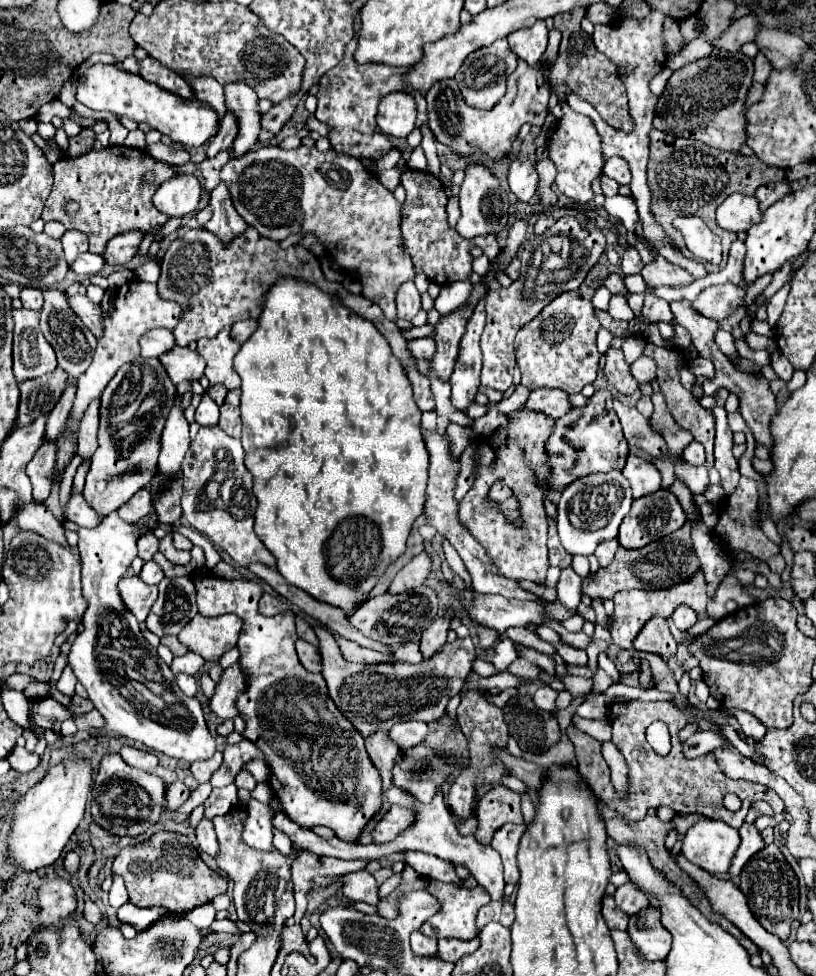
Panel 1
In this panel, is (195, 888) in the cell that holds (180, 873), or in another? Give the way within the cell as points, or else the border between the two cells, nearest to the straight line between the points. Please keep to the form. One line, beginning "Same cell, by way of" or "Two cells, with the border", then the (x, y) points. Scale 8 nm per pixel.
Same cell, by way of (184, 884)

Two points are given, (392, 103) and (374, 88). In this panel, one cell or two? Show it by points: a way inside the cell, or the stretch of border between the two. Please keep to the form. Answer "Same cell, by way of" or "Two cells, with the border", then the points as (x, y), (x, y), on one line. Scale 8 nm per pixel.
Two cells, with the border (378, 129), (376, 117), (378, 112), (378, 103), (380, 103), (381, 98), (385, 97), (387, 94), (390, 94), (391, 92), (403, 90)

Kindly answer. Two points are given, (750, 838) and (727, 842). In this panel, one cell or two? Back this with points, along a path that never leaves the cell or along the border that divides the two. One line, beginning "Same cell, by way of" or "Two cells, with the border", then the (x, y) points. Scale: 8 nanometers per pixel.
Two cells, with the border (727, 876), (729, 866), (732, 865), (733, 856), (736, 854), (738, 845), (740, 844), (740, 836), (738, 829)

